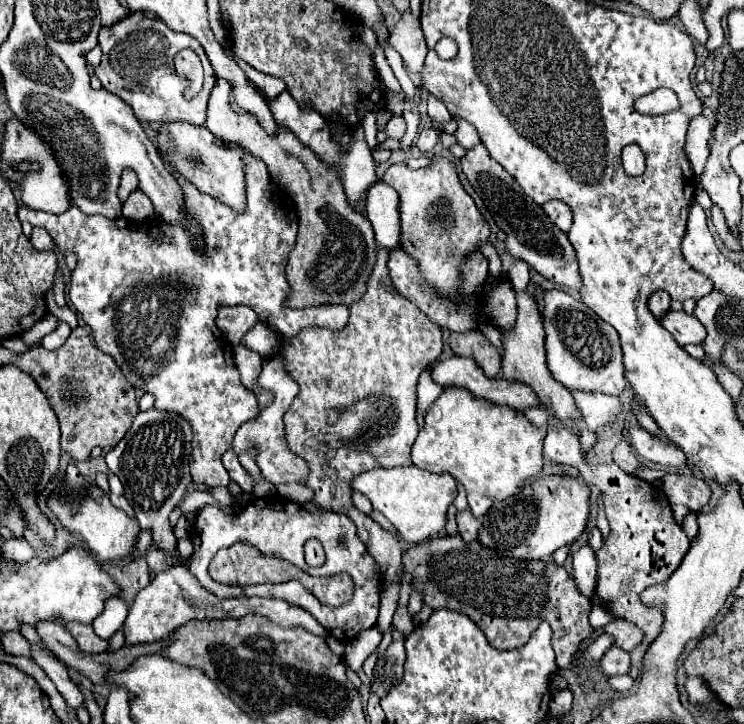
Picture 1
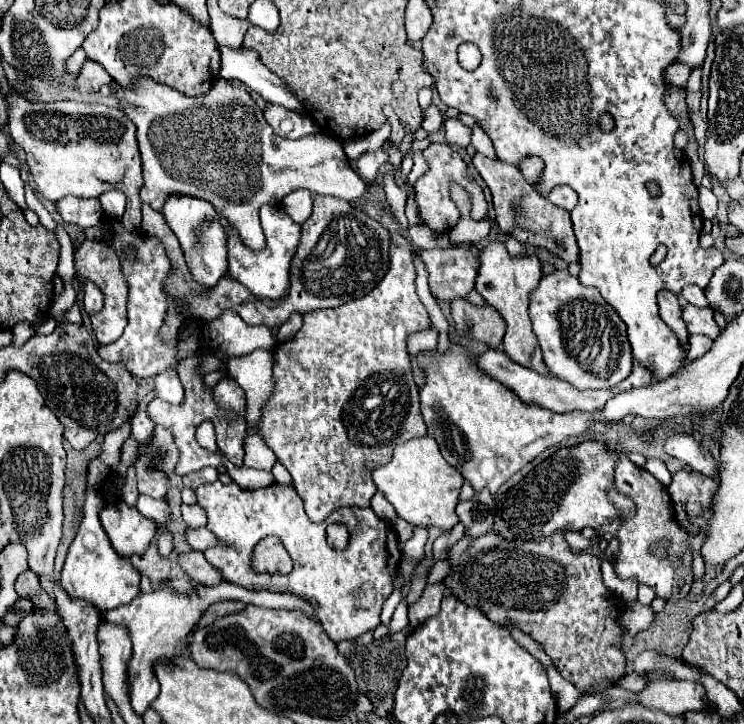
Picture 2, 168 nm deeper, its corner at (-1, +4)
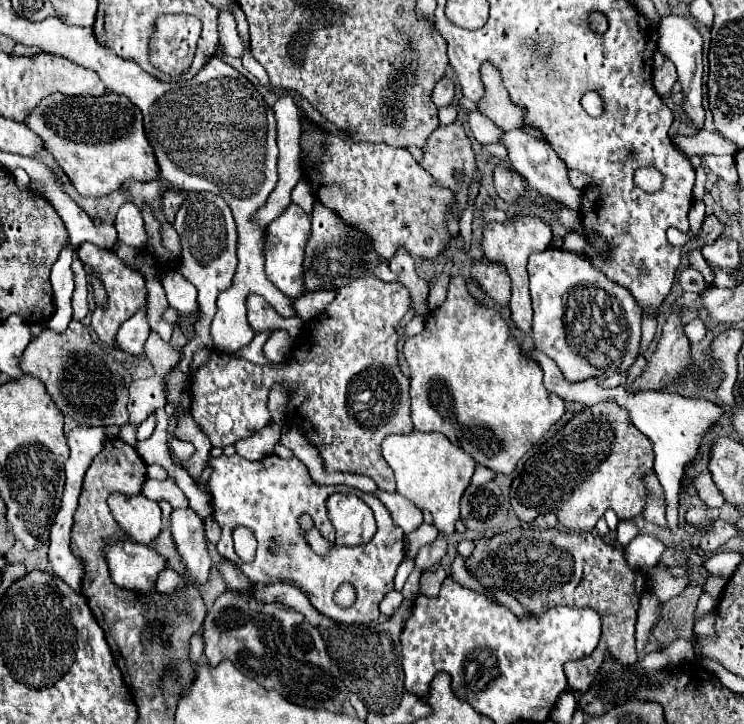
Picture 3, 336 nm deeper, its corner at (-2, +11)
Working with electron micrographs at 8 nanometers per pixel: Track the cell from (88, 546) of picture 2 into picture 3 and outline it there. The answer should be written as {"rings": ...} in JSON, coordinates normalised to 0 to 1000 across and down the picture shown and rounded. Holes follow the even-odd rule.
{"rings":[[[175,746],[145,751],[142,773],[153,807],[191,820],[207,815],[212,793],[226,782],[226,773],[204,754]]]}

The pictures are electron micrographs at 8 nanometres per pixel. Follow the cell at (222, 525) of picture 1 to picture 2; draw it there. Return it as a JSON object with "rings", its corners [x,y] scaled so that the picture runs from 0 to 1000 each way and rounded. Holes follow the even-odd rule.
{"rings":[[[294,664],[284,667],[284,670],[270,670],[265,678],[265,695],[276,703],[278,709],[278,731],[289,736],[289,742],[297,747],[297,753],[292,756],[281,756],[273,761],[278,778],[284,778],[292,789],[297,789],[300,800],[308,805],[319,805],[329,814],[337,816],[375,816],[375,819],[394,819],[410,830],[426,833],[429,836],[429,849],[431,849],[431,863],[440,872],[440,877],[450,885],[461,885],[461,883],[480,883],[483,877],[501,872],[512,858],[512,836],[515,830],[526,822],[528,811],[526,811],[526,794],[536,780],[539,772],[539,761],[536,761],[536,750],[534,750],[534,739],[528,733],[528,728],[509,717],[501,703],[472,703],[472,700],[458,700],[458,706],[448,706],[445,714],[440,714],[431,722],[421,722],[405,695],[405,686],[399,684],[399,678],[394,678],[394,673],[386,670],[375,670],[367,667],[356,675],[324,675],[321,670],[310,667],[310,670],[300,670]],[[442,722],[464,722],[469,728],[472,736],[472,747],[469,756],[464,761],[450,761],[440,753],[437,744],[437,728]],[[359,739],[372,739],[383,758],[388,761],[388,767],[394,769],[394,789],[388,794],[348,794],[340,791],[335,783],[335,767],[340,761],[340,756]]]}

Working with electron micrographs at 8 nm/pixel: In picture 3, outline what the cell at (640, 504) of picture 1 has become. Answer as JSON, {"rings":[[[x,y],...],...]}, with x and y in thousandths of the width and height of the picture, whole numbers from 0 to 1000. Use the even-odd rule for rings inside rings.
{"rings":[[[871,655],[866,657],[866,666],[871,671],[871,680],[874,680],[874,688],[871,688],[871,696],[868,696],[868,704],[866,704],[866,715],[871,721],[879,721],[884,727],[895,727],[895,696],[892,696],[892,685],[890,685],[890,671],[884,669],[884,660],[882,655]]]}

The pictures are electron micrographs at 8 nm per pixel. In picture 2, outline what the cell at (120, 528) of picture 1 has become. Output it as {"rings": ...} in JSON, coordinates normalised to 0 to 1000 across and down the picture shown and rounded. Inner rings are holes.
{"rings":[[[168,692],[155,698],[141,698],[133,706],[136,725],[147,739],[152,758],[163,769],[176,769],[192,764],[203,744],[208,742],[211,725],[192,714],[181,700],[173,700]]]}

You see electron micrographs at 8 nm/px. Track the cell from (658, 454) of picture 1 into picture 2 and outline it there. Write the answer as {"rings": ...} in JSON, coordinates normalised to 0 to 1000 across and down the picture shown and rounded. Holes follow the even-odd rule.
{"rings":[[[902,601],[894,606],[891,620],[897,628],[918,637],[931,651],[940,651],[950,659],[964,656],[964,637],[953,626],[953,620],[942,617],[929,601]]]}

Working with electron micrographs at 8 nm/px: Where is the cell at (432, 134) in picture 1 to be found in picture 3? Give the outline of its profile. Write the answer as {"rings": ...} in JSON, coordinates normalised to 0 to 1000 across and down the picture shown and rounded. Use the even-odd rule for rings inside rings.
{"rings":[[[594,105],[583,122],[583,130],[581,130],[581,138],[586,146],[599,146],[610,138],[610,130],[613,130],[613,119],[608,113],[608,108],[602,105]]]}

